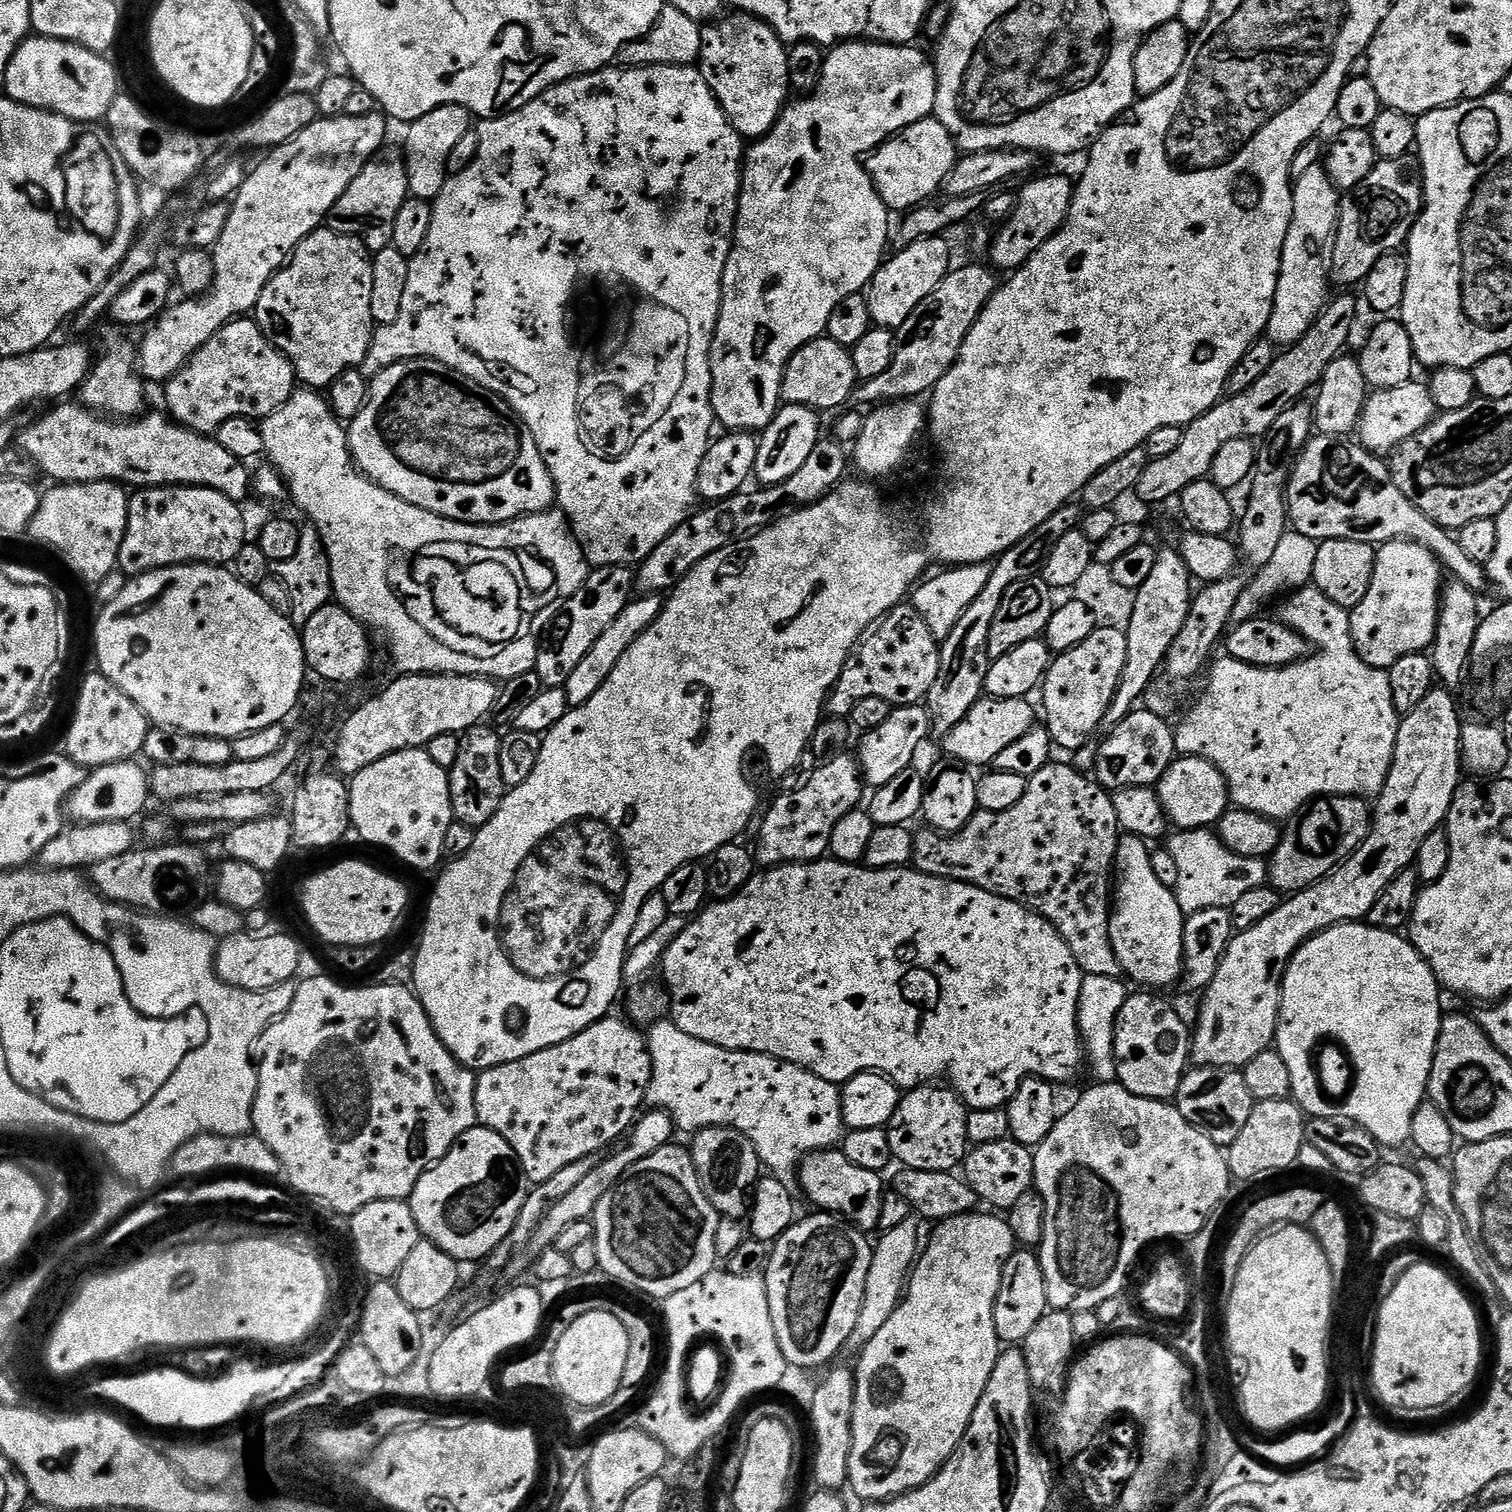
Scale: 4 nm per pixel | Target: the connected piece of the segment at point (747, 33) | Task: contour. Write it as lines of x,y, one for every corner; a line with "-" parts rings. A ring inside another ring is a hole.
747,14
732,15
736,16
730,17
729,20
721,19
704,28
698,67
702,78
706,78
710,90
728,115
728,121
734,126
734,130
738,130
738,134
743,136
745,141
755,142
776,125
789,103
788,48
780,39
780,35
768,25
767,20
757,20

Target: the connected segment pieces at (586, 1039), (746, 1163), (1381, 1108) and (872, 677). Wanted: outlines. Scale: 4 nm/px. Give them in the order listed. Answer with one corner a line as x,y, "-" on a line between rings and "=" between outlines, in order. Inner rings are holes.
605,1018
600,1020
596,1024
591,1024
586,1030
582,1030
577,1036
570,1038
566,1042
549,1044
546,1050
538,1050
526,1058
518,1058
514,1062
506,1062
502,1066
485,1068
477,1075
477,1121
483,1127
502,1134
502,1138
506,1138
506,1142
510,1142
514,1154
518,1154
518,1158
520,1159
520,1169
528,1175
528,1179
532,1184
546,1182
546,1178
551,1178
553,1174
558,1174
558,1170
562,1170
564,1166
570,1166
572,1162
578,1162
587,1156
595,1156
603,1153
609,1146
615,1145
635,1125
638,1117
641,1115
642,1109
645,1107
650,1078
652,1077
652,1055
648,1053
648,1042
645,1033
639,1027
629,1023
627,1019
624,1019
625,1021
612,1019
=
714,1126
704,1128
691,1137
690,1151
698,1182
709,1202
721,1216
747,1217
750,1212
750,1193
762,1176
762,1165
754,1150
754,1142
733,1128
=
1349,922
1335,924
1333,928
1327,928
1317,936
1311,936
1288,963
1280,995
1280,1024
1276,1027
1274,1041
1275,1051
1282,1054
1286,1066
1290,1069
1291,1099
1295,1100
1309,1117
1327,1120
1343,1119
1360,1125
1369,1132
1377,1144
1385,1149
1409,1143
1412,1140
1412,1123
1416,1117
1416,1111
1421,1104
1425,1103
1428,1095
1428,1079
1434,1062
1434,1050
1442,1019
1440,995
1442,995
1442,989
1430,966
1424,961
1422,954
1418,954
1411,940
1405,938
1400,932
1387,932
1385,928
1374,928
1367,922
=
911,603
899,604
874,627
848,655
846,666
838,678
835,695
886,698
893,706
920,704
938,678
941,641
934,638
922,614

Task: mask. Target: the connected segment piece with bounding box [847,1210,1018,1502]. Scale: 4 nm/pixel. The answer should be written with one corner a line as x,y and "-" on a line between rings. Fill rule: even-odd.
983,1210
967,1212
961,1216
951,1216
948,1220
939,1221
935,1225
936,1233
927,1241
922,1255
916,1261
911,1276
908,1277
906,1295
900,1305
890,1314
890,1322
882,1325
882,1330
866,1342
866,1346
859,1349
860,1361
854,1364
856,1373
856,1397
854,1398
854,1418
852,1419
852,1453
848,1467
847,1487
852,1488
856,1496
861,1496
864,1502
883,1502
891,1500
893,1496
900,1496
915,1488
920,1488
926,1481
932,1479
933,1474
943,1466
954,1454
954,1450
962,1442
966,1430
970,1426
970,1418
986,1390
986,1382
990,1382
990,1374
994,1374
994,1366
998,1362
1002,1345
998,1334
994,1330
994,1306
998,1298
998,1290
1002,1282
1002,1270
1006,1262
1017,1251
1018,1245
1014,1234
1010,1230
1007,1219
987,1216

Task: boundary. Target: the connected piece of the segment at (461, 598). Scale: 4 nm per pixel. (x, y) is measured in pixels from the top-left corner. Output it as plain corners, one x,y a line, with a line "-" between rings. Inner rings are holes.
297,387
292,397
276,412
263,417
260,433
264,443
266,460
284,479
287,495
308,512
307,519
317,527
318,534
324,543
329,556
330,574
332,575
332,595
335,603
345,608
356,620
373,633
381,632
388,648
392,651
392,660
396,663
396,672
400,674
447,674
450,676
486,676
497,682
514,678
518,674
533,671
536,666
536,655
540,649
542,633
554,615
554,609
561,602
568,600
586,582
590,565
584,557
578,538
572,533
568,520
559,510
536,512
532,516
521,516
505,524
463,524
445,516
434,514
430,510
422,510
378,486
368,479
352,458
348,448
348,434
345,425
332,413
327,399
319,391

